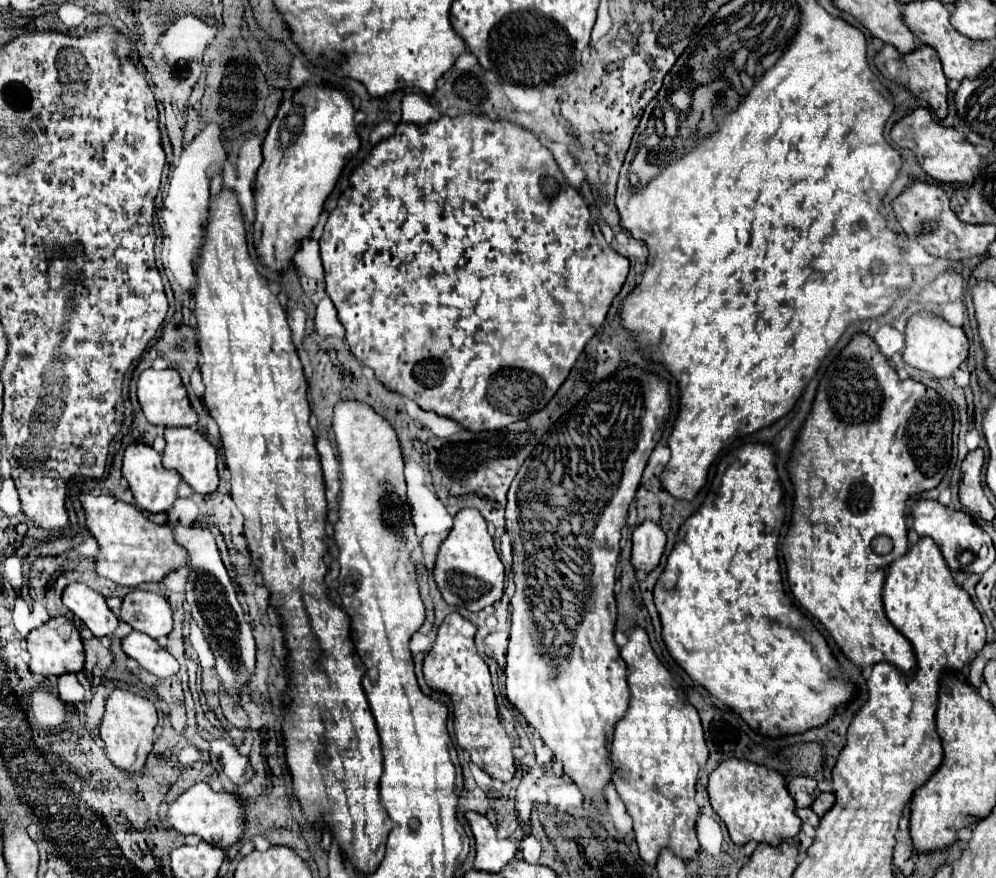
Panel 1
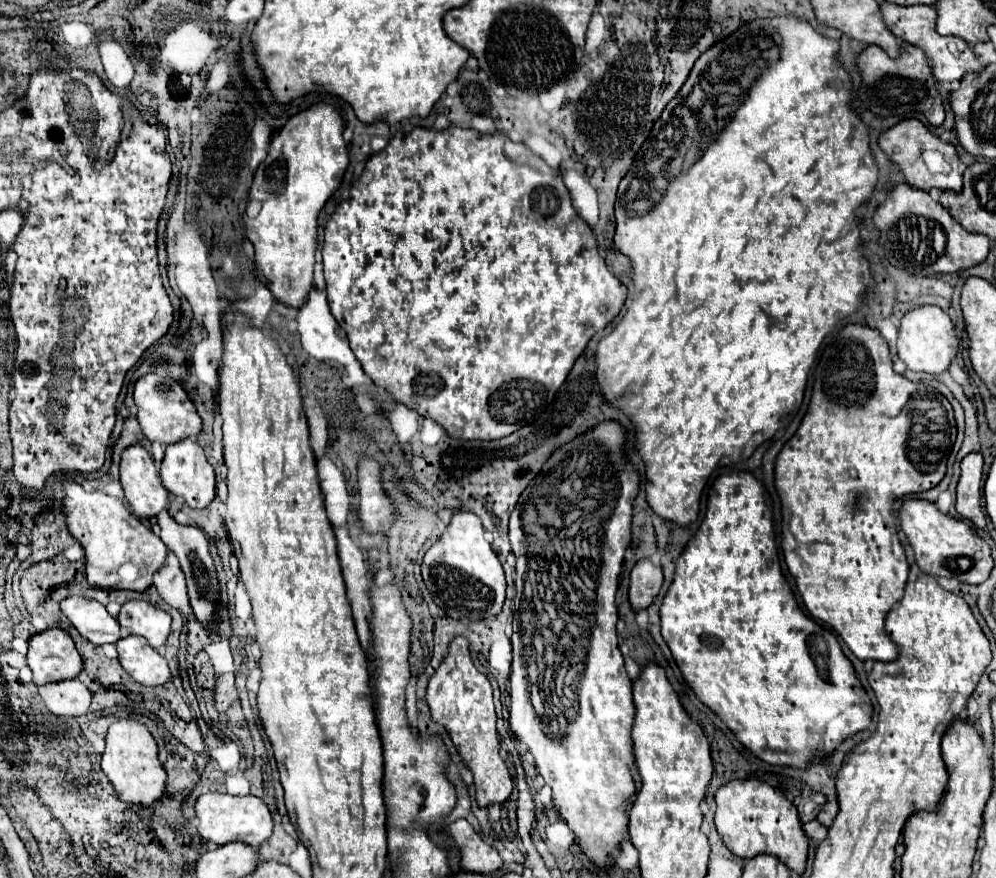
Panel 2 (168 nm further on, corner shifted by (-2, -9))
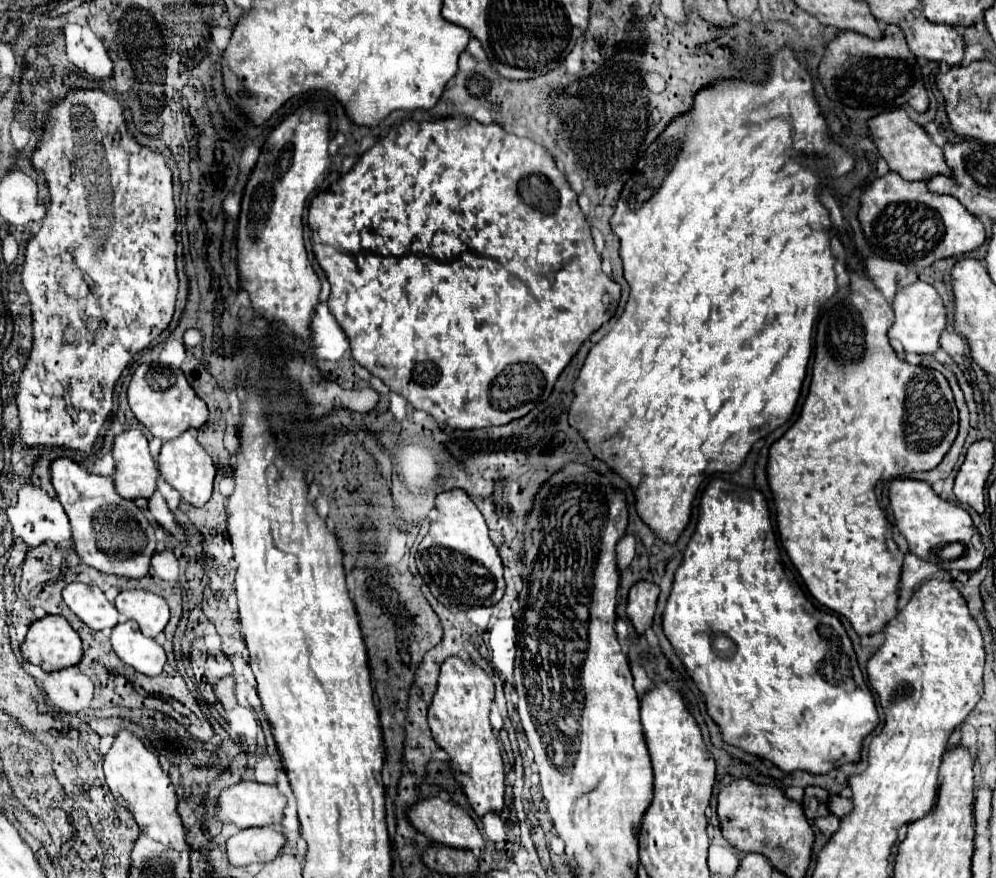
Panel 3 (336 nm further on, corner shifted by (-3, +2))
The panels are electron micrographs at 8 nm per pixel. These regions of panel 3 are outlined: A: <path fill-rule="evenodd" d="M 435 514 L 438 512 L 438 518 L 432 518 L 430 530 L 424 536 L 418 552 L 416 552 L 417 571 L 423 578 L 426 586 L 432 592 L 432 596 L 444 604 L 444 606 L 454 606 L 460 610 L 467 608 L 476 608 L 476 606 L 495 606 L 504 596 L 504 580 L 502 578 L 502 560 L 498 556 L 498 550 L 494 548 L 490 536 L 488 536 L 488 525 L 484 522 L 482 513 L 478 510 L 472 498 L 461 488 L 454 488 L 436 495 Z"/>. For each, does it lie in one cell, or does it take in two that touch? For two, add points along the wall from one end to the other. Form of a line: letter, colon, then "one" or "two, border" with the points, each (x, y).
A: one

